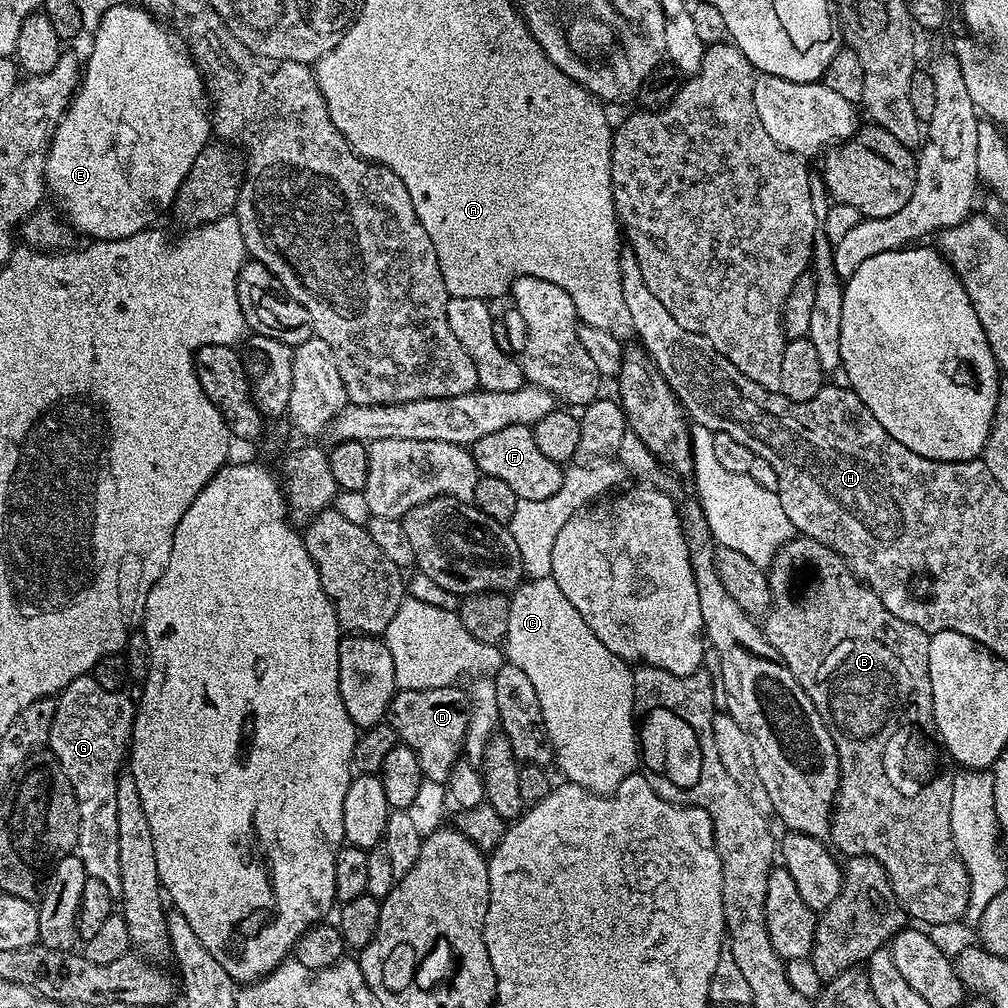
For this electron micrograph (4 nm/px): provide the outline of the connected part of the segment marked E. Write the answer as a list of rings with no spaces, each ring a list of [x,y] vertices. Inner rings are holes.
[[[122,2],[104,12],[104,17],[98,21],[95,29],[96,37],[92,40],[92,57],[86,60],[82,68],[82,75],[78,87],[73,91],[68,108],[64,116],[56,123],[52,135],[52,142],[48,146],[48,161],[44,163],[44,178],[49,193],[56,195],[60,203],[59,211],[66,217],[67,223],[86,235],[97,240],[121,240],[130,234],[138,234],[144,228],[153,227],[156,220],[164,211],[171,209],[176,202],[176,195],[186,178],[190,174],[190,166],[194,166],[194,158],[198,158],[198,150],[202,150],[210,142],[213,135],[212,121],[210,119],[210,100],[206,95],[206,80],[201,76],[195,60],[188,54],[183,40],[175,32],[169,30],[157,17],[153,16],[147,8]]]

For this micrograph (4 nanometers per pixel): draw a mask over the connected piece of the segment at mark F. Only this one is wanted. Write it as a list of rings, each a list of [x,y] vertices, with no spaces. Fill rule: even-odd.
[[[515,424],[506,426],[504,430],[494,430],[492,434],[478,438],[478,442],[470,446],[470,451],[481,476],[499,478],[501,482],[506,482],[506,486],[514,490],[517,500],[548,498],[562,484],[564,472],[561,465],[550,462],[550,458],[546,458],[546,454],[538,450],[529,425]]]

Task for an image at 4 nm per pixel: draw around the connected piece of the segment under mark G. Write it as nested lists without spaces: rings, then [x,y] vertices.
[[[91,674],[87,676],[79,676],[68,683],[66,687],[59,693],[56,700],[56,713],[54,714],[54,722],[50,726],[50,734],[48,735],[47,747],[58,758],[58,762],[62,766],[62,770],[66,770],[66,778],[70,778],[70,786],[74,790],[74,798],[78,802],[78,842],[76,843],[75,855],[80,857],[82,866],[88,871],[90,876],[98,878],[98,882],[102,882],[106,886],[106,890],[110,890],[114,894],[119,894],[122,890],[122,878],[118,874],[118,802],[114,799],[116,793],[116,780],[122,771],[122,765],[125,763],[126,753],[130,748],[132,738],[132,721],[134,719],[134,700],[127,696],[127,691],[121,690],[102,690],[102,686],[98,686],[98,682]]]

